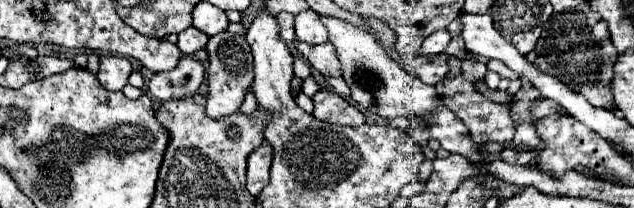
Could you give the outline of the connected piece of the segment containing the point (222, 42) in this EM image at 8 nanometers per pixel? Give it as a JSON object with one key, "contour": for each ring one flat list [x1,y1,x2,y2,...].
{"contour":[[223,32,215,34,207,42,207,54,209,54,209,92,207,92,207,116,211,118,223,118,231,112,237,112,245,92,251,88,253,80,253,60,251,60,251,48,245,38]]}

